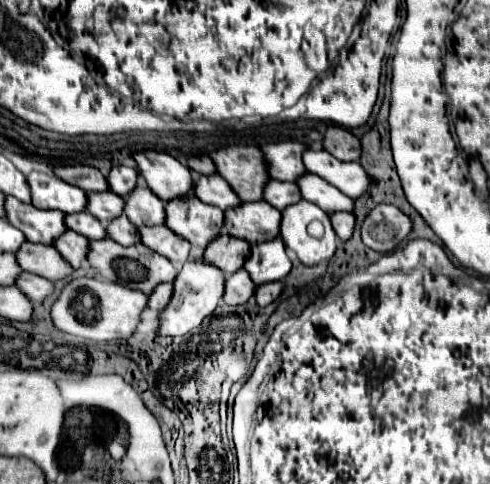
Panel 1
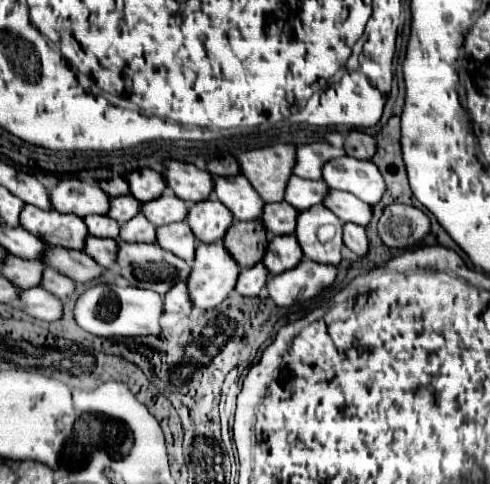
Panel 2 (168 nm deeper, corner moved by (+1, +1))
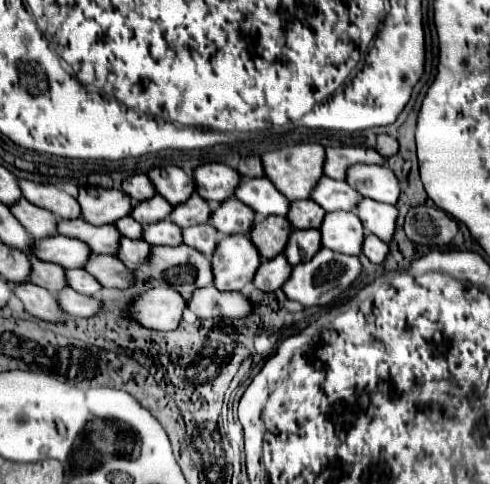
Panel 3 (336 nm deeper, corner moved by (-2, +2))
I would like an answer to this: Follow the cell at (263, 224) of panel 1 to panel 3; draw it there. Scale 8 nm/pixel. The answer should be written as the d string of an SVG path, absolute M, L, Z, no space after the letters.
M311 199L293 201L291 211L287 215L291 225L297 229L317 229L323 223L323 217L325 217L325 209L321 205L315 205L315 201Z

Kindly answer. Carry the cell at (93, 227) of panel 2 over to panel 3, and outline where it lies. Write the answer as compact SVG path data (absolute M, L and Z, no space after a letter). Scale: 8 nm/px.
M123 217L121 221L115 223L115 227L121 231L123 237L129 237L129 239L141 239L143 237L143 225L137 223L133 217Z

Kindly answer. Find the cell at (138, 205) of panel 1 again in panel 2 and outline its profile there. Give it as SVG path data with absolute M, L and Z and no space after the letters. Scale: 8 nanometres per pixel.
M168 188L160 198L154 198L152 202L142 202L140 206L140 214L144 214L148 222L152 222L154 226L180 222L186 218L186 210L188 210L188 204L178 196L174 196L174 192Z

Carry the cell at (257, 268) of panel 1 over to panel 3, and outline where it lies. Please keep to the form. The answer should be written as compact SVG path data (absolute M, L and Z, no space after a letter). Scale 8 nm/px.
M295 229L287 241L285 247L285 255L289 259L291 265L309 261L317 251L321 249L321 237L319 237L319 229Z

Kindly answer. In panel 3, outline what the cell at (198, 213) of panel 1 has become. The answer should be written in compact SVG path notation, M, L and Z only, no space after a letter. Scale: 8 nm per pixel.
M237 197L223 201L211 215L211 225L225 235L247 235L255 223L255 211Z

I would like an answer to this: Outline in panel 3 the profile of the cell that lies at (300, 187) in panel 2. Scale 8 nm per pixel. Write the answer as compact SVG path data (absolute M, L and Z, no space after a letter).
M321 177L311 199L319 203L325 211L341 211L341 209L355 211L363 197L347 181L335 181L331 177Z

